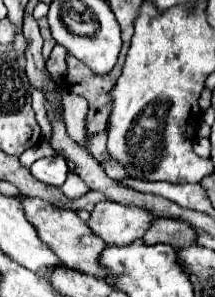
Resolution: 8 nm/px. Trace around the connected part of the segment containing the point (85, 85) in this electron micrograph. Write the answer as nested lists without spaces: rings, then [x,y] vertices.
[[[123,44],[121,54],[119,54],[119,62],[107,74],[95,74],[77,58],[73,58],[73,56],[67,58],[67,62],[69,62],[67,88],[71,92],[83,96],[89,102],[87,130],[93,134],[105,130],[105,124],[111,114],[111,88],[115,86],[117,78],[121,76],[127,50],[129,50],[129,44]]]

